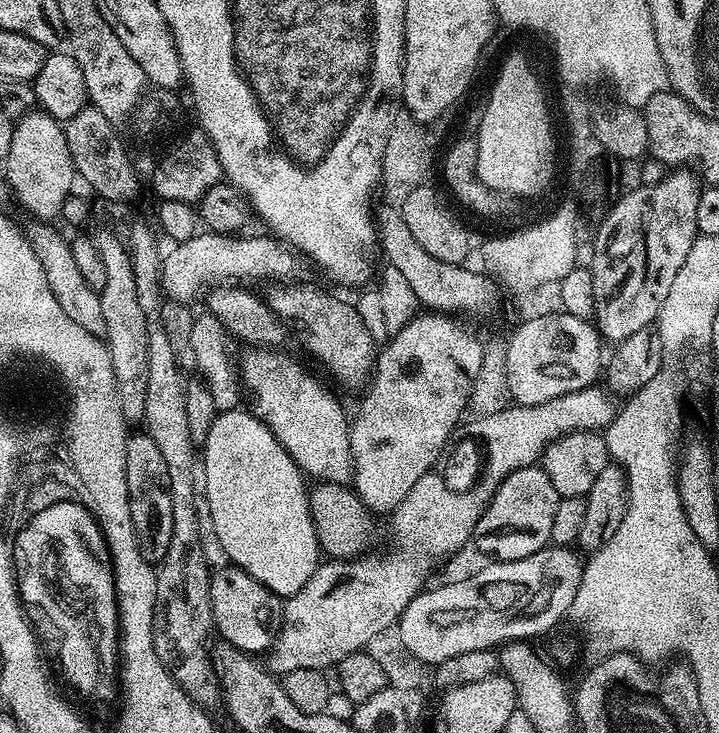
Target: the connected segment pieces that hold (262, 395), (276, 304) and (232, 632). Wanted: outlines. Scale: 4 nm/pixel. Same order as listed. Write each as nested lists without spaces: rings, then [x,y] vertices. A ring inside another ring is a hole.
[[[259,347],[253,350],[244,372],[242,368],[243,387],[252,391],[252,415],[272,431],[305,477],[316,482],[348,484],[352,479],[349,413],[344,413],[339,398],[294,357],[280,352],[284,350]]]
[[[276,284],[266,295],[266,303],[276,319],[300,339],[300,344],[348,388],[363,389],[371,381],[378,355],[377,341],[372,339],[358,314],[355,303],[343,300],[316,284]]]
[[[235,566],[220,568],[211,573],[210,582],[210,606],[212,607],[212,623],[219,639],[225,644],[230,644],[234,648],[241,648],[246,654],[263,653],[271,648],[272,641],[280,630],[282,619],[281,597],[272,593],[262,582],[258,582],[250,574],[246,574],[242,569]]]

